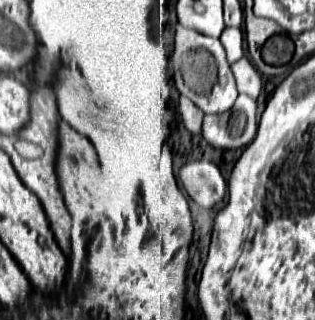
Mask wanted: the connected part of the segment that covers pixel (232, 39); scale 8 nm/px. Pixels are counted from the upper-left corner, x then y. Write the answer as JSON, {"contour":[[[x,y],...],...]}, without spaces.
{"contour":[[[227,27],[221,33],[221,43],[227,51],[227,61],[235,63],[243,57],[243,31],[241,27]]]}

